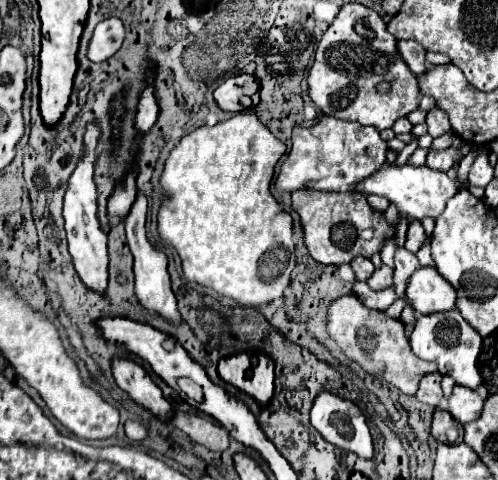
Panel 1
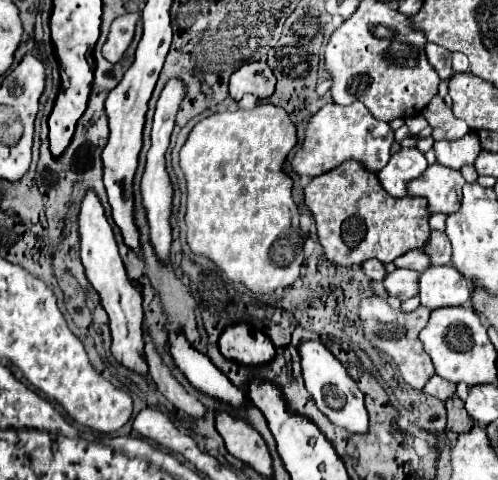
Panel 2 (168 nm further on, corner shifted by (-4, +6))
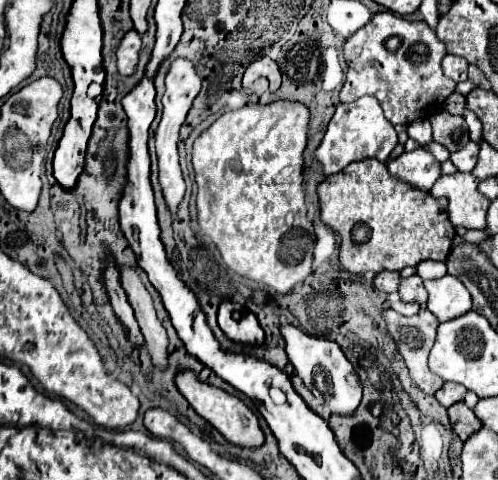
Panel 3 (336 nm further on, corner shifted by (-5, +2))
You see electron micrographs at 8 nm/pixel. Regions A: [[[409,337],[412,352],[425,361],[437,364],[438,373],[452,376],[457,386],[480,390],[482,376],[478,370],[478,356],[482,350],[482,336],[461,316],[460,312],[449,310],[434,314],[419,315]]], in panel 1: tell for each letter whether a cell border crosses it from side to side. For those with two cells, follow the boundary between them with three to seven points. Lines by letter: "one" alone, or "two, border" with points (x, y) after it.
A: one

